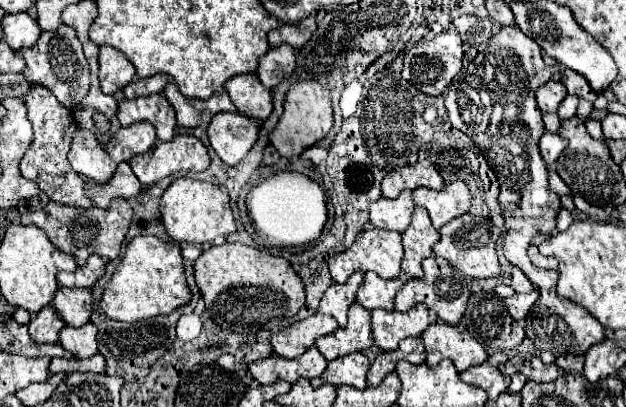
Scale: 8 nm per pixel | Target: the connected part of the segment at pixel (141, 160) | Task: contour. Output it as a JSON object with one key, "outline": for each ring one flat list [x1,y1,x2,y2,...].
{"outline":[[175,135,171,141,157,141,147,153,135,155,129,165,143,187,149,187,177,171,205,171,211,157,205,145,193,135]]}

